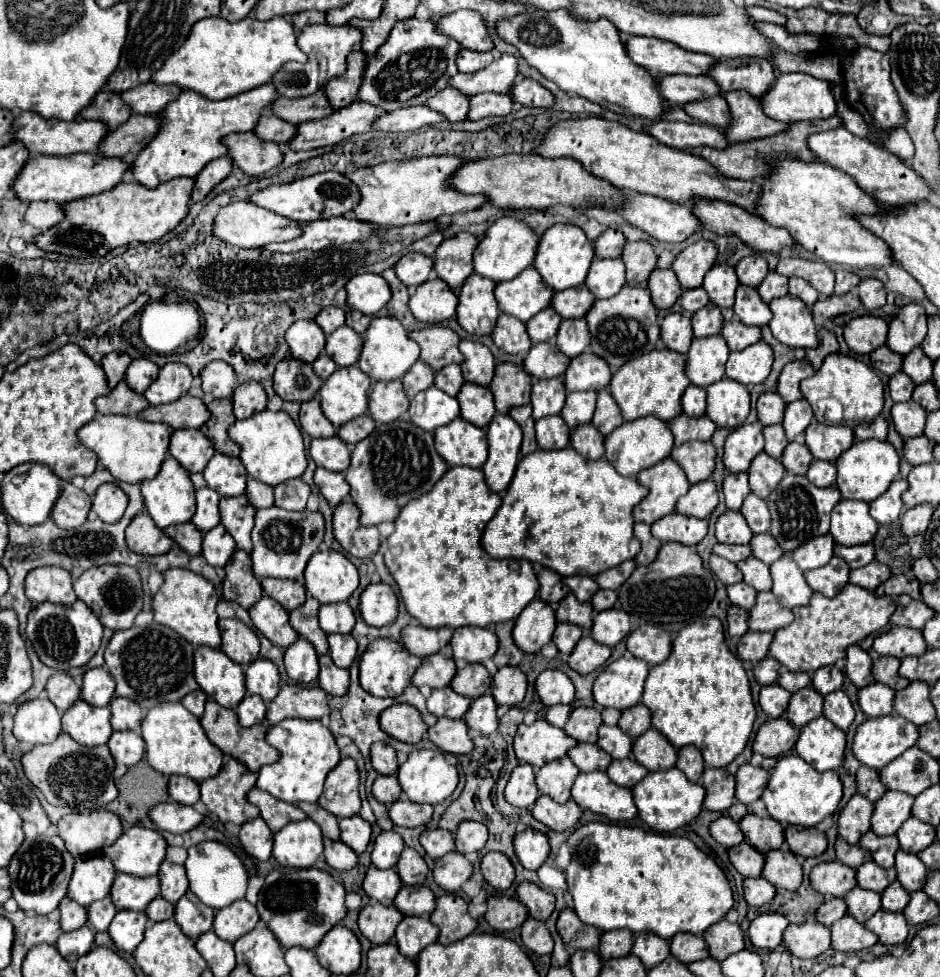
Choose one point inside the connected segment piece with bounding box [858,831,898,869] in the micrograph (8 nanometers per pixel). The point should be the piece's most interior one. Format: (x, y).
(882, 848)

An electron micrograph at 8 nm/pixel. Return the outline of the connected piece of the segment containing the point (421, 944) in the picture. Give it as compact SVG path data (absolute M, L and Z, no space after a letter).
M404 917L396 929L396 943L404 957L416 959L418 953L438 939L438 927L426 917Z

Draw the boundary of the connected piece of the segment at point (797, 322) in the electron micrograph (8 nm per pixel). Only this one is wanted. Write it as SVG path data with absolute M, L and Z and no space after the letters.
M784 295L768 303L772 311L772 321L768 323L772 335L788 347L818 347L816 325L812 321L812 311L798 297Z

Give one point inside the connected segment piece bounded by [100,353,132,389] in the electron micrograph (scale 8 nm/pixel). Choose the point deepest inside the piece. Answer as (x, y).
(114, 364)

